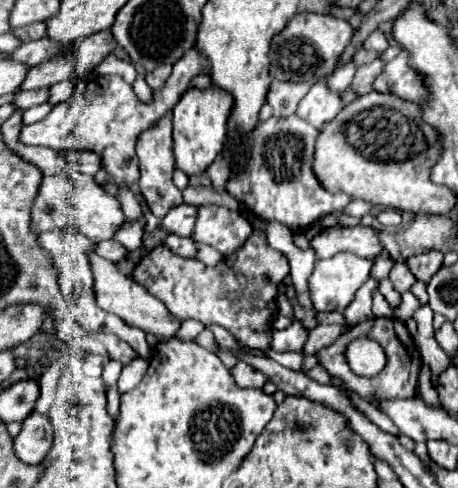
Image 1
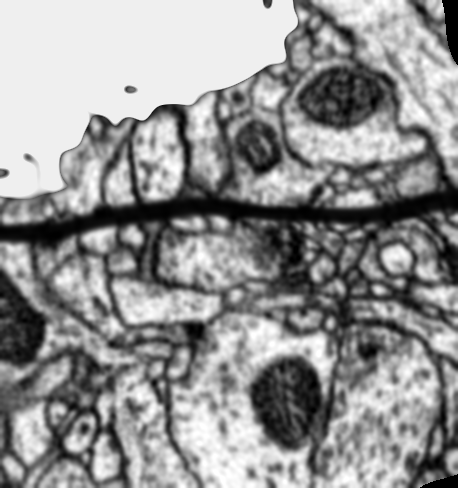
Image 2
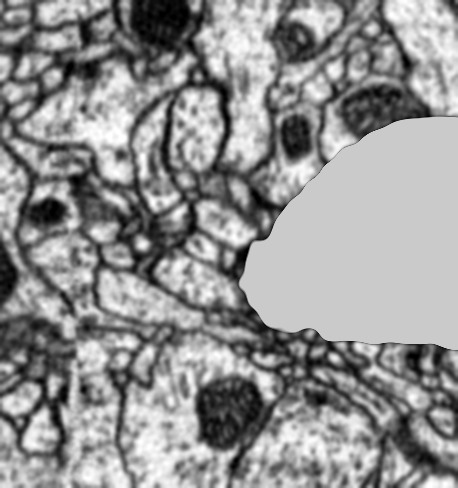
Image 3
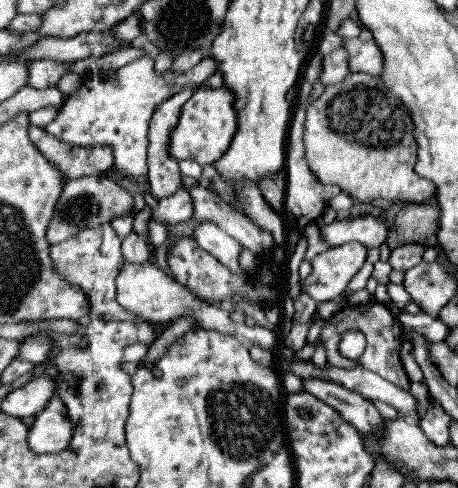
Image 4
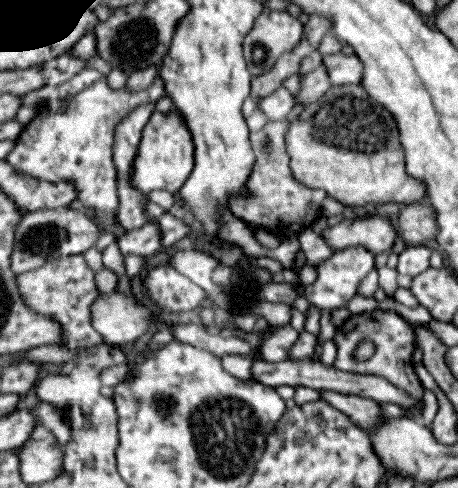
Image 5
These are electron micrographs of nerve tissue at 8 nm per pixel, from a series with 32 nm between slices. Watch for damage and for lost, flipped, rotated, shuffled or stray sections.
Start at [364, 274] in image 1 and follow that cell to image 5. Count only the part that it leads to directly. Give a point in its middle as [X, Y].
[338, 277]

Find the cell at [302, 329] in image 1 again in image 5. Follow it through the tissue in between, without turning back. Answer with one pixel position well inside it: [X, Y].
[276, 349]

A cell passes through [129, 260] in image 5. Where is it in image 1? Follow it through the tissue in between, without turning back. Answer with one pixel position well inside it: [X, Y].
[130, 233]

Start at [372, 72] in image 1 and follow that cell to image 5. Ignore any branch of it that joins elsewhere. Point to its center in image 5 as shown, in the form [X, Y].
[314, 85]

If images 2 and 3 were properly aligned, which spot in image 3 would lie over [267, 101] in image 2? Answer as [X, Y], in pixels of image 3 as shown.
[316, 98]

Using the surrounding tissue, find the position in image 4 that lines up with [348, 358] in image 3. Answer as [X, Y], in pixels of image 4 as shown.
[336, 363]

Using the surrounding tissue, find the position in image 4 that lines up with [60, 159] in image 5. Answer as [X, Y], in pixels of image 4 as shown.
[99, 130]

